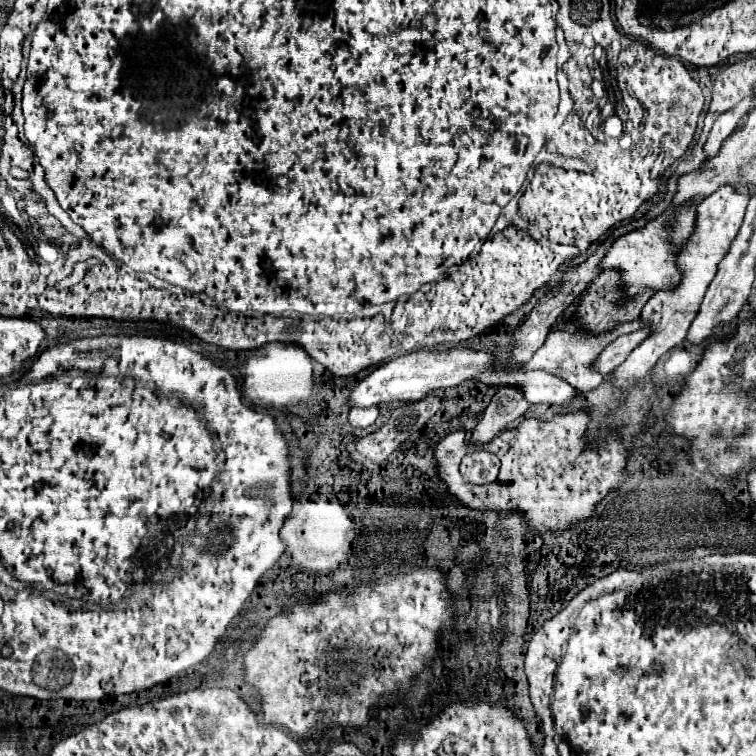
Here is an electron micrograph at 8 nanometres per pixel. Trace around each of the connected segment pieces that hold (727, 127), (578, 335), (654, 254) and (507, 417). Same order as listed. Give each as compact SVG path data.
M744 99L742 103L738 103L738 107L734 107L732 111L726 111L724 115L718 117L718 121L714 123L714 127L710 131L710 137L708 137L706 145L704 145L706 157L714 157L720 151L724 139L734 131L734 127L738 125L740 117L748 111L748 107L750 107L750 99Z
M634 319L630 323L620 323L616 325L614 329L610 331L604 331L604 333L592 333L592 331L576 331L576 333L568 333L564 329L554 329L550 331L546 343L534 353L534 357L530 359L530 363L526 363L522 369L542 369L542 371L550 371L552 375L558 375L562 379L566 379L574 389L578 391L592 391L596 389L600 383L602 383L602 375L598 371L592 369L592 363L598 359L598 355L602 353L602 349L606 347L606 343L612 343L616 337L624 335L624 333L632 333L636 329L642 329L646 327L648 323L642 321L642 319Z
M696 207L678 209L678 231L674 231L674 239L666 239L666 235L662 235L662 227L670 223L668 217L672 215L672 209L668 209L658 219L650 221L644 229L632 231L616 239L612 249L606 253L606 257L600 263L602 271L606 269L622 271L626 295L636 295L638 291L644 291L648 287L656 291L660 291L662 287L670 287L670 283L678 279L678 271L674 271L674 255L678 255L678 247L682 245L682 239L686 239L686 235L690 235L690 227L694 227L694 211Z
M498 387L490 405L482 413L478 427L472 431L472 441L486 443L494 439L500 431L508 427L508 423L520 419L528 411L526 399L522 399L520 391L512 391L514 387Z

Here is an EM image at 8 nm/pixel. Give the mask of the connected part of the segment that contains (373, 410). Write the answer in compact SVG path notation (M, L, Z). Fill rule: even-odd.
M352 407L348 411L348 423L352 427L368 427L376 421L376 417L378 417L378 407L368 407L368 409Z

